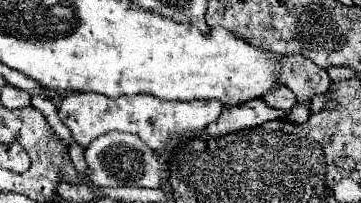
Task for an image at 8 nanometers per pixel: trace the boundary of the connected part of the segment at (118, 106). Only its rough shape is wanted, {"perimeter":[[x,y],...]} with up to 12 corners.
{"perimeter":[[68,93],[58,109],[80,147],[110,131],[154,151],[196,137],[218,101]]}

